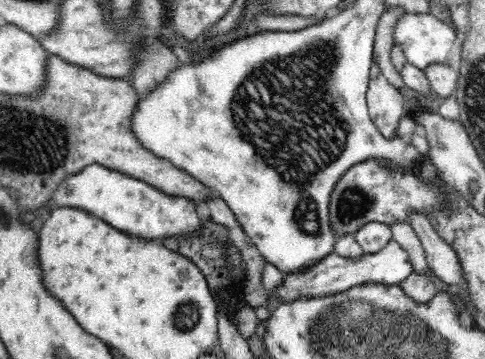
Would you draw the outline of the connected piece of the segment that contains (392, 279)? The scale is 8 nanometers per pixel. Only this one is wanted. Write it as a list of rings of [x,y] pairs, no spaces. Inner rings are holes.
[[[391,240],[381,251],[374,254],[363,254],[360,257],[342,257],[331,254],[320,261],[312,270],[298,276],[287,276],[286,286],[277,290],[272,296],[281,297],[285,303],[292,302],[297,293],[329,296],[339,292],[347,292],[356,285],[378,283],[399,286],[414,272],[414,265],[408,253],[395,241]]]

